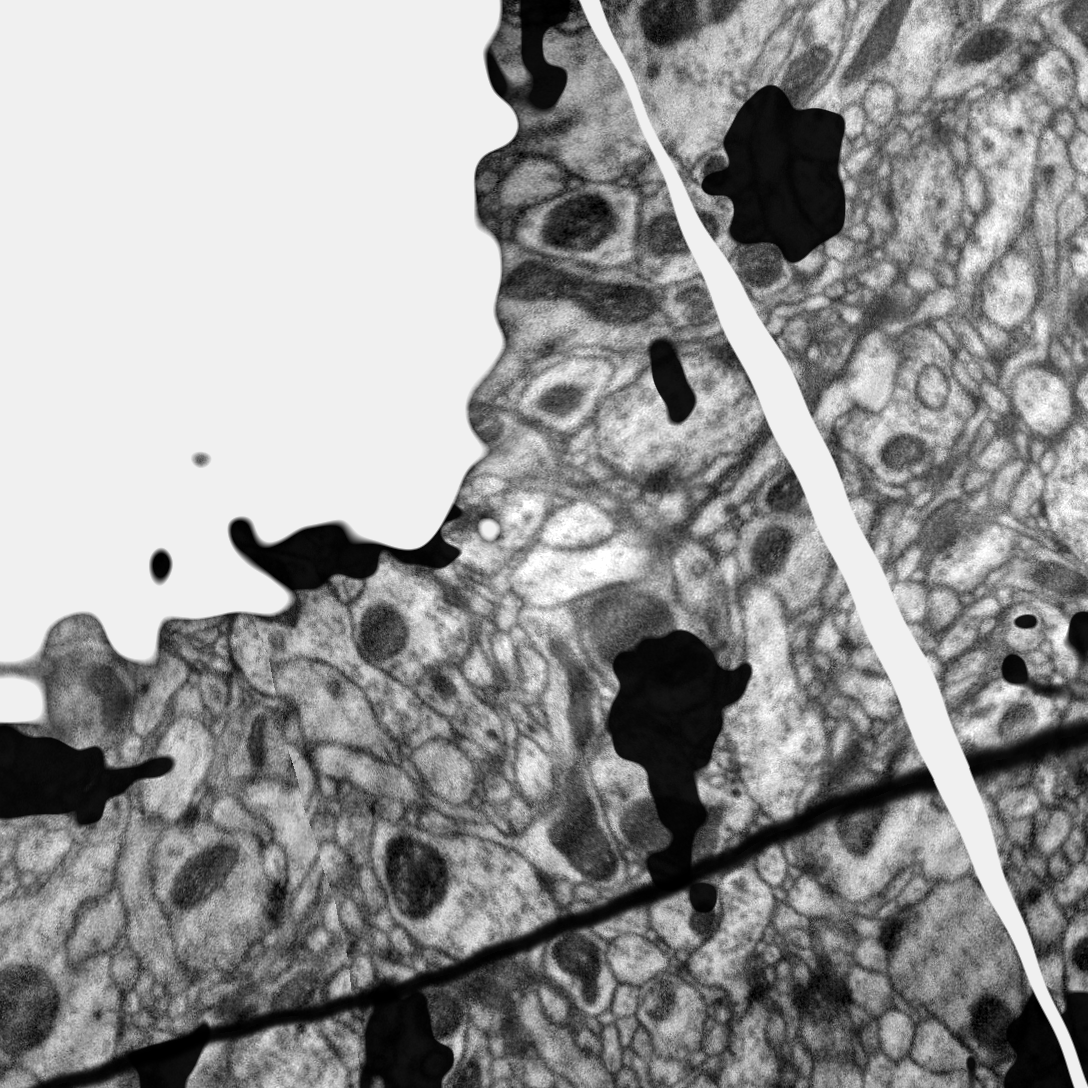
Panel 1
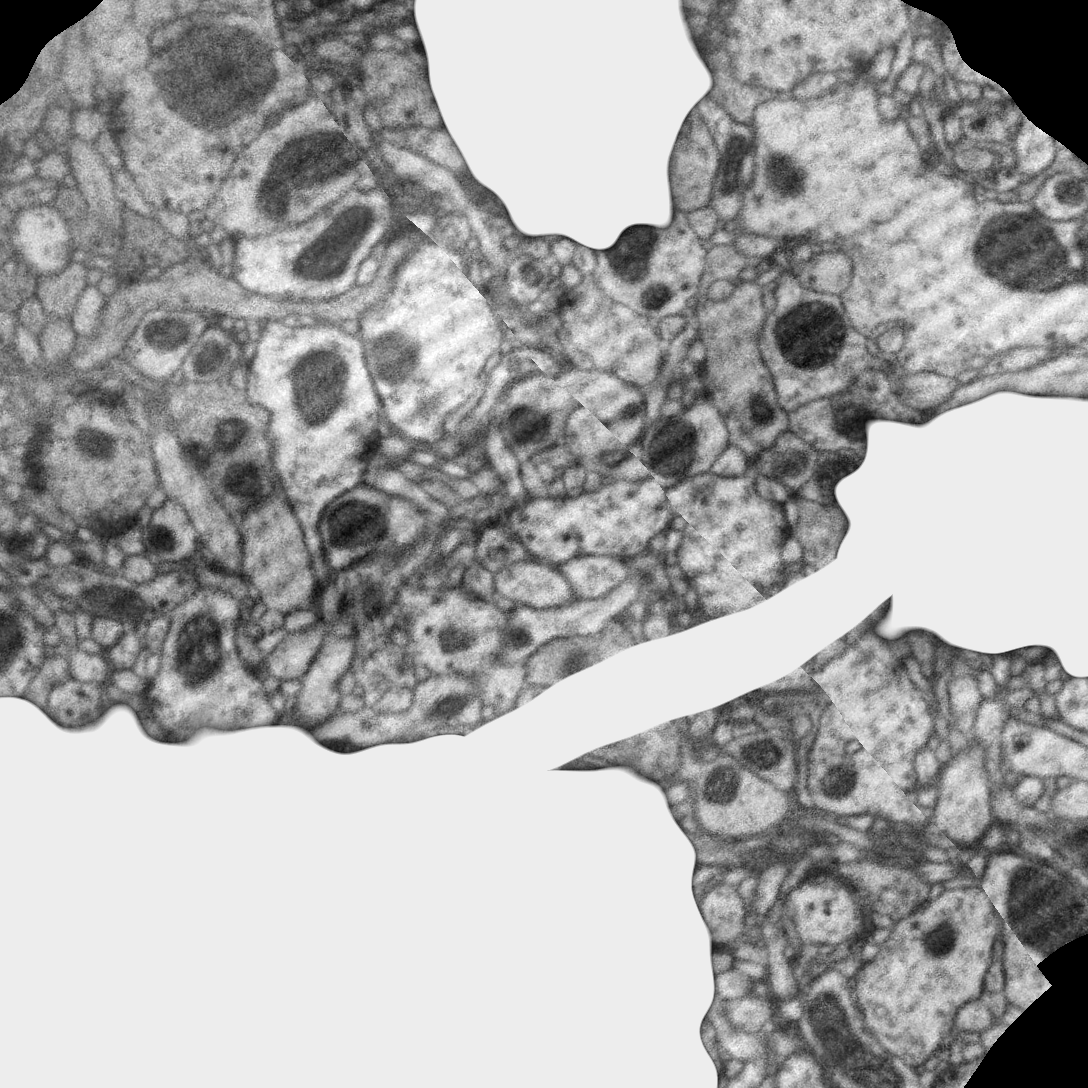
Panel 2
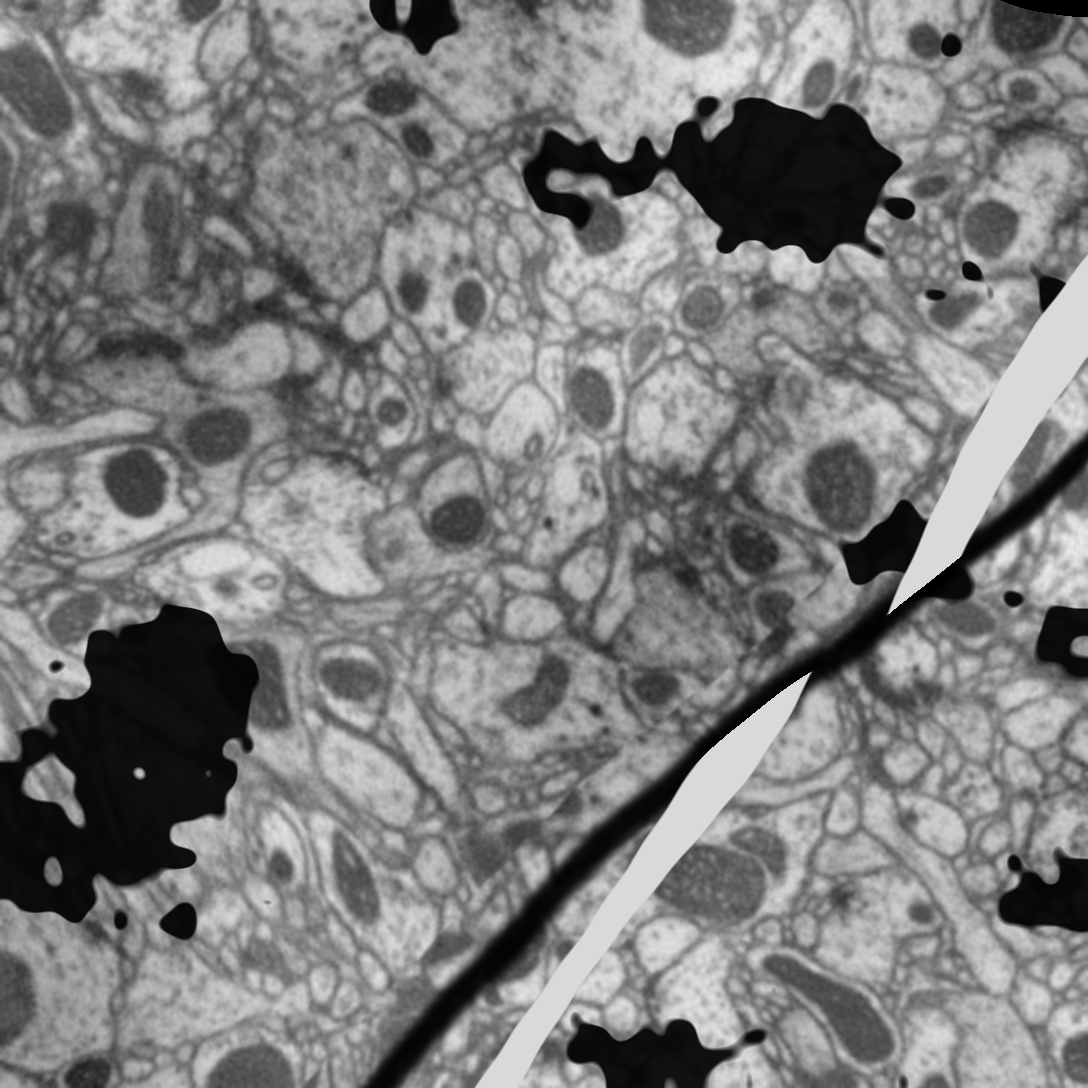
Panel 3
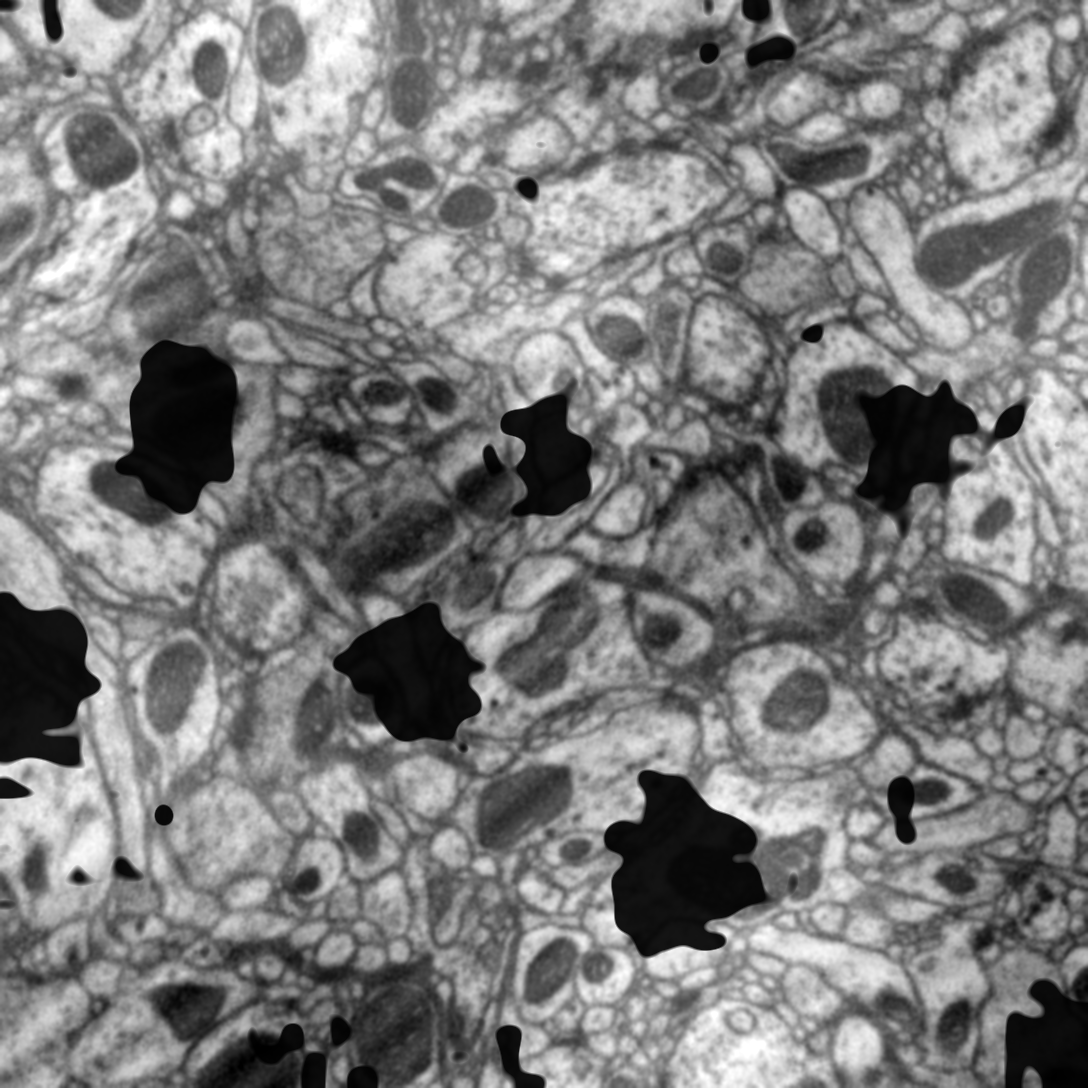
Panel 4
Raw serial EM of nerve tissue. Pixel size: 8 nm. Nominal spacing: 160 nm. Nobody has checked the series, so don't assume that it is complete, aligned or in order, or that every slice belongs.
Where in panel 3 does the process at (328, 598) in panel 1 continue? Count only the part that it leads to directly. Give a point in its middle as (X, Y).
(203, 582)

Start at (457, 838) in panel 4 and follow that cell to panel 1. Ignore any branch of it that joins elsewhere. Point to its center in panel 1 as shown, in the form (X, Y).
(448, 772)

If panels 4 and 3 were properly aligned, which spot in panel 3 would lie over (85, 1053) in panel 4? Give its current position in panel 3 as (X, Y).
(113, 1019)

